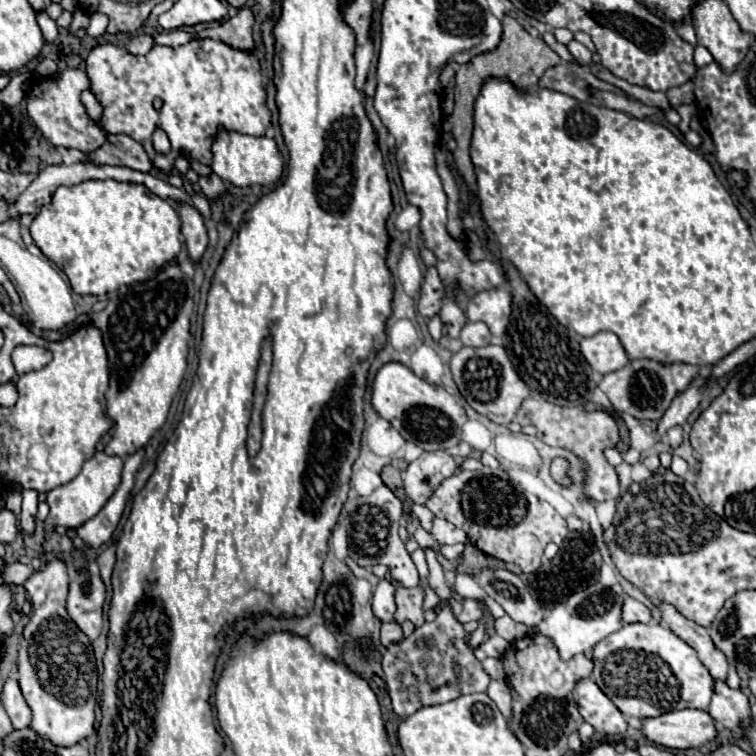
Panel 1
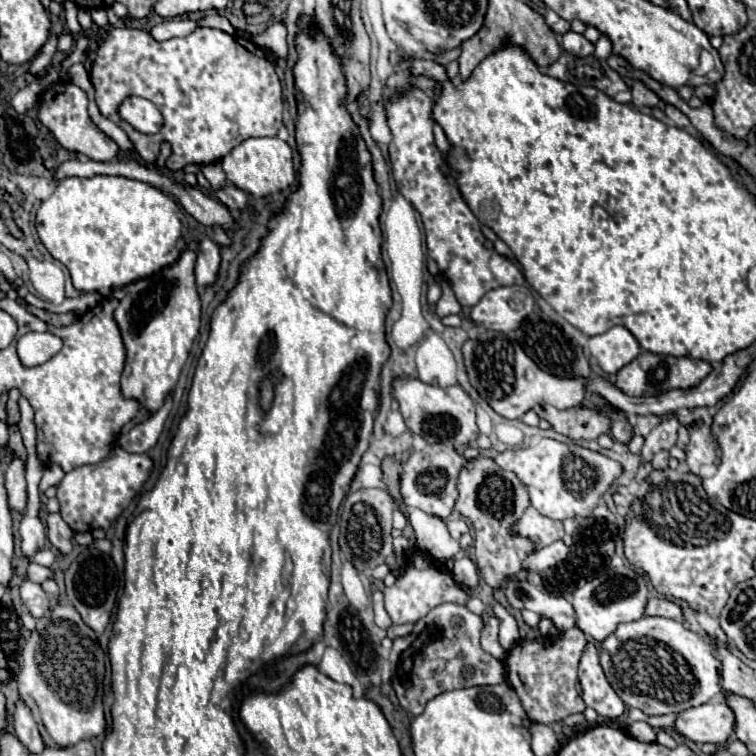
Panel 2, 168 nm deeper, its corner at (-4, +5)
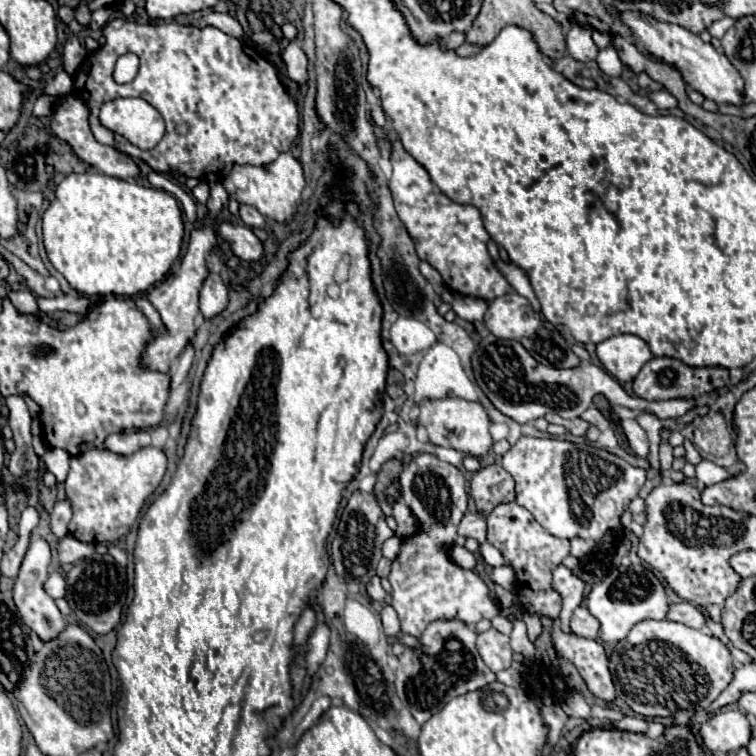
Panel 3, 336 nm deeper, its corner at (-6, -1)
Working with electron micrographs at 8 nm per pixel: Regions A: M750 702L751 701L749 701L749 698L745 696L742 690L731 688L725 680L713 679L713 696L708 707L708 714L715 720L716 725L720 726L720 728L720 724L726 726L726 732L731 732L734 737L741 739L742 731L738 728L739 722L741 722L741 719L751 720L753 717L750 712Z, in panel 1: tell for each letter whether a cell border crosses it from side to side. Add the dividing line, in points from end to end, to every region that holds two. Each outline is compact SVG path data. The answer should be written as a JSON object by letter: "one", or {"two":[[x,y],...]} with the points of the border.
{"A":"one"}

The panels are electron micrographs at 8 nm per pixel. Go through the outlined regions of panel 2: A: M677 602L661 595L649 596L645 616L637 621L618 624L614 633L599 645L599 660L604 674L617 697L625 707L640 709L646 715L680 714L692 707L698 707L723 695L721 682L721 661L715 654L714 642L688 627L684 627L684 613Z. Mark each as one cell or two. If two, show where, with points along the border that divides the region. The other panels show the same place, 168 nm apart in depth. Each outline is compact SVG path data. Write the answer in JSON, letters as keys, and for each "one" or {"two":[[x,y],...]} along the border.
{"A":{"two":[[645,615],[666,616],[682,622]]}}

